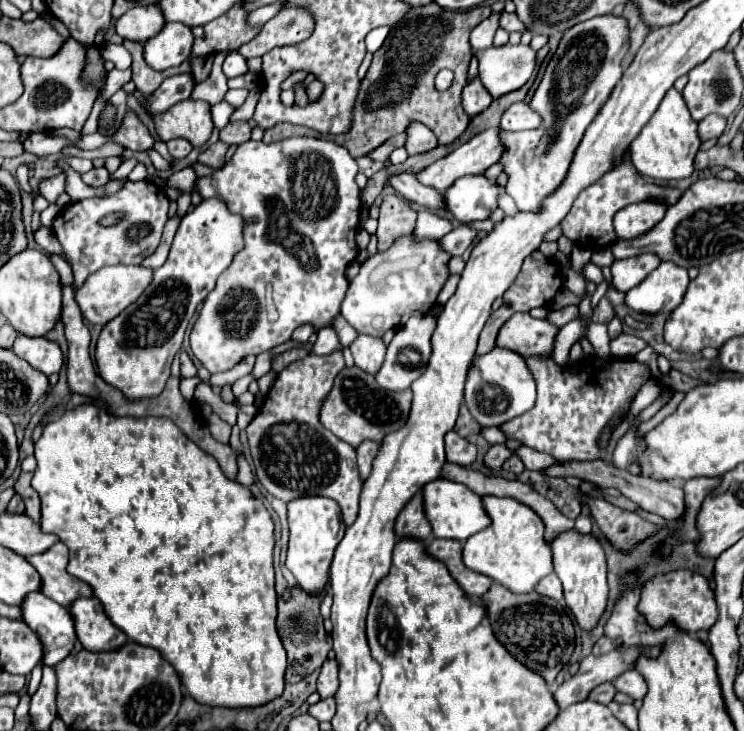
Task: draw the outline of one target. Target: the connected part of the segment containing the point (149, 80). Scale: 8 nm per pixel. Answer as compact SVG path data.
M123 41L123 47L133 55L133 83L137 87L137 91L141 91L143 95L151 95L163 83L163 79L167 79L167 77L191 71L189 69L189 61L185 61L183 65L173 67L173 69L153 71L143 59L143 45L141 43L137 43L137 41Z

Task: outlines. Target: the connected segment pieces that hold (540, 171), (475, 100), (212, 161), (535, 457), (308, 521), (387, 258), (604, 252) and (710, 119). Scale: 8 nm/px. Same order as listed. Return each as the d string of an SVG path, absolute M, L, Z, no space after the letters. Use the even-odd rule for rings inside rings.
M617 15L587 19L563 33L559 47L547 63L543 79L529 101L529 107L541 115L541 125L531 131L499 133L503 145L499 163L507 175L505 193L515 199L521 211L535 211L541 205L541 199L561 185L577 143L621 79L621 61L627 49L629 23Z
M475 77L473 81L469 81L465 87L463 87L463 93L461 93L461 103L463 103L463 109L469 117L475 117L477 113L481 113L483 109L487 109L491 105L493 97L489 95L489 91L481 85L479 77Z
M217 141L213 145L209 145L201 155L199 155L199 163L209 165L213 169L219 169L225 163L225 153L227 153L229 145L223 141Z
M519 447L515 449L515 455L519 455L519 459L525 463L525 469L543 469L543 467L549 467L555 463L555 459L551 455L541 455L529 447Z
M301 497L287 505L289 515L289 551L287 551L287 569L295 575L301 589L309 595L319 595L325 591L329 581L329 565L333 551L341 539L341 527L345 527L341 509L333 499L327 497Z
M413 235L399 237L393 247L377 253L361 265L341 303L341 315L357 329L357 333L381 337L387 329L405 325L411 315L429 313L435 305L437 293L449 277L449 259L451 257L439 249L439 241L415 243Z
M599 249L599 251L595 251L593 253L593 257L591 257L591 261L595 263L595 265L599 265L599 267L603 267L603 265L611 265L613 261L615 261L615 257L613 257L613 253L611 253L611 249Z
M707 115L703 121L699 121L699 139L709 141L717 139L727 127L727 121L721 119L719 115Z

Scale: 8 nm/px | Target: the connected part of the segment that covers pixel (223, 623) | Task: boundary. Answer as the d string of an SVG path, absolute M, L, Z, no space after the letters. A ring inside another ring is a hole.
M83 403L75 409L65 411L57 421L43 427L41 439L35 443L37 469L33 473L31 487L41 497L41 531L55 533L69 547L67 571L93 587L95 597L103 603L105 613L129 639L149 645L177 669L187 693L199 703L219 705L219 707L257 707L275 699L283 693L283 675L287 667L287 655L275 629L277 617L277 597L275 597L275 571L273 571L273 549L275 533L273 519L265 509L263 501L253 497L253 493L241 483L227 479L219 463L205 451L201 451L193 441L185 437L165 417L117 417L105 407L95 403Z

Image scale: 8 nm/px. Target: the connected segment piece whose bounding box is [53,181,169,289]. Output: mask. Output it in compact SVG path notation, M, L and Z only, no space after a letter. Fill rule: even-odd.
M135 181L135 183L127 183L119 193L111 195L111 197L93 197L93 199L83 199L83 201L75 201L73 205L67 205L59 211L59 215L53 221L53 233L59 239L65 259L69 261L71 269L73 269L73 287L79 289L85 279L99 271L101 267L107 265L139 265L141 259L145 259L147 255L151 255L161 239L161 231L163 225L167 221L167 211L169 211L169 199L165 195L165 191L161 187L157 187L151 181ZM113 211L123 211L123 217L109 227L103 227L99 221L107 215L111 215Z

